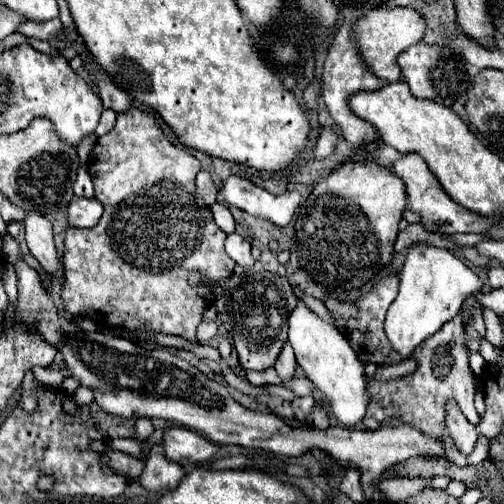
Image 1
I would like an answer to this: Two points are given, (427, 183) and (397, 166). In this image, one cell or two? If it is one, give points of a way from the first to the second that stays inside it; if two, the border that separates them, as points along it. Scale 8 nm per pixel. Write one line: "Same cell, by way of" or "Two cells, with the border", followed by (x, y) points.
Same cell, by way of (411, 175)

